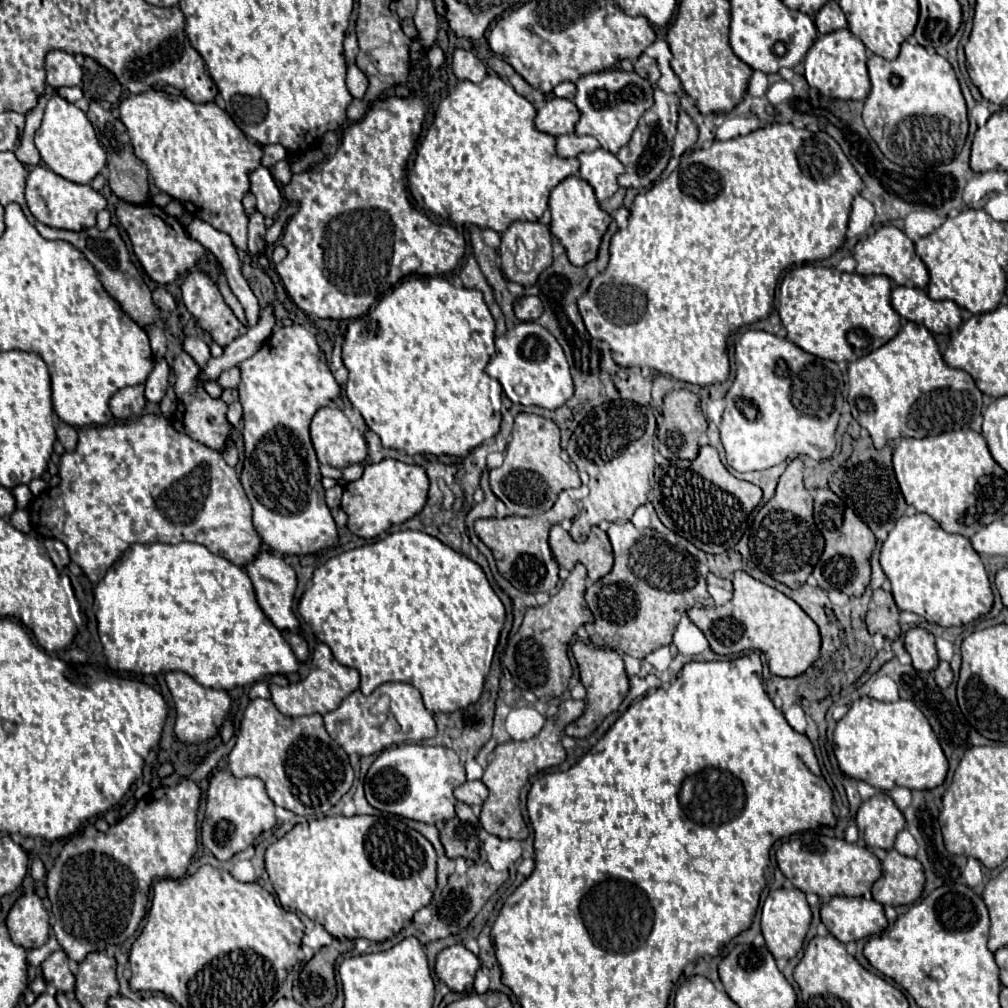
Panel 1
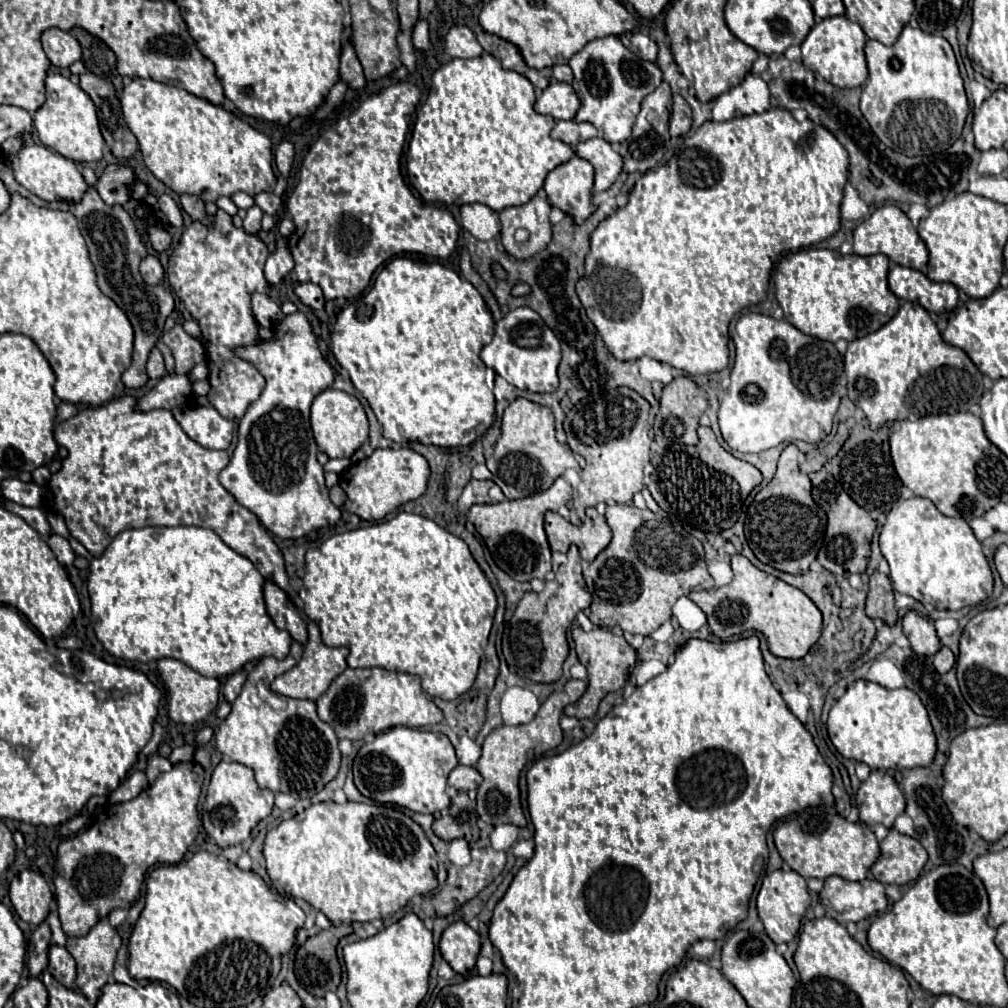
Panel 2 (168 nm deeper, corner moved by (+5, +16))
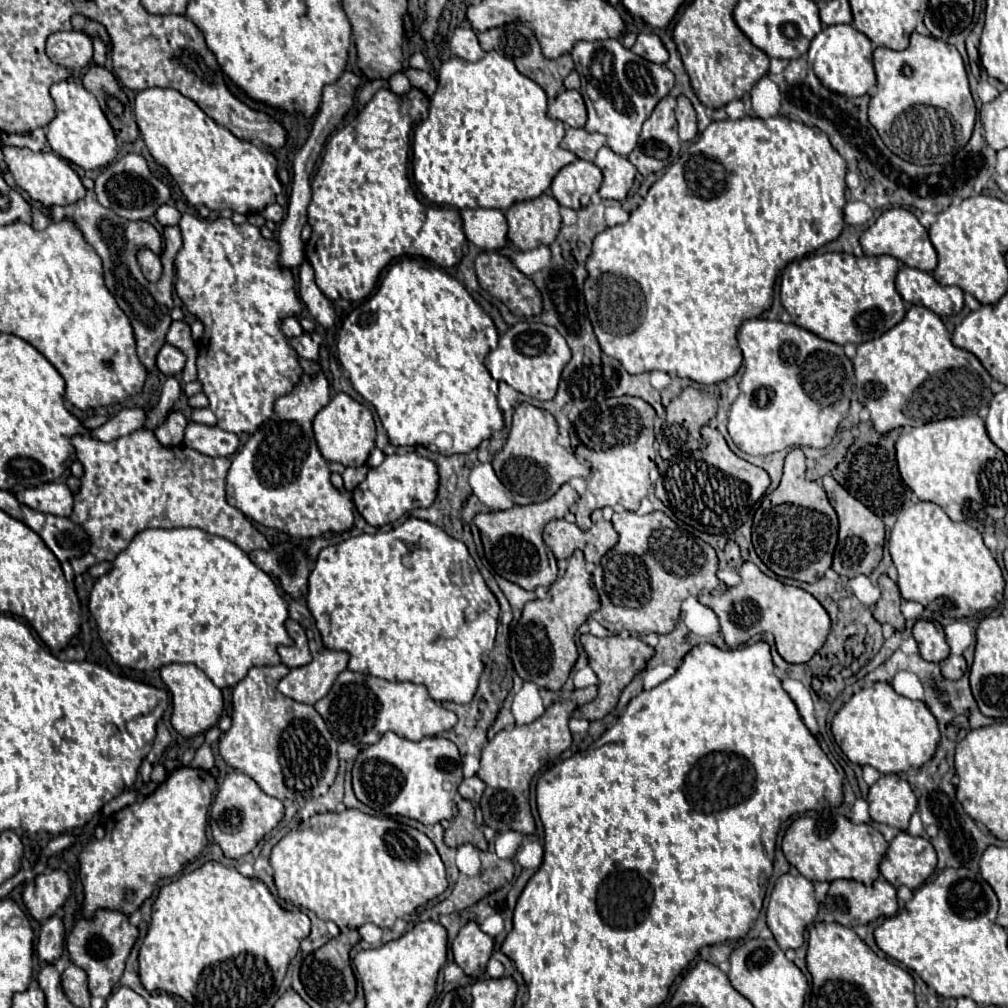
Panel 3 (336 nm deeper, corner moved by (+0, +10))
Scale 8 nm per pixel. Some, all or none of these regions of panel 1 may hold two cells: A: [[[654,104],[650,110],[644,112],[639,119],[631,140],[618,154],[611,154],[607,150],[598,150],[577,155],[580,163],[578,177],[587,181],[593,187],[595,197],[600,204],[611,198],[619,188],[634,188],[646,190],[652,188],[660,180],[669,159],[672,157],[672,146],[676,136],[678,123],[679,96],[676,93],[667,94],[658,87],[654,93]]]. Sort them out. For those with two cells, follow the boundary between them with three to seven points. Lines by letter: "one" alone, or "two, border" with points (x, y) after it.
A: two, border (616, 154), (616, 157), (623, 166), (622, 172), (617, 177), (617, 183), (620, 186)

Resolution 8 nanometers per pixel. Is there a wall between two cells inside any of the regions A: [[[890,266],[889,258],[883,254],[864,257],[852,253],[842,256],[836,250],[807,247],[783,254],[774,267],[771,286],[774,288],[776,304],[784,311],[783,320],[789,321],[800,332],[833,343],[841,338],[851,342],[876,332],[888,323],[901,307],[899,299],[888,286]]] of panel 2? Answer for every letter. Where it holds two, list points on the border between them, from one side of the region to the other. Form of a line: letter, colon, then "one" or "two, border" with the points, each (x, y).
A: one

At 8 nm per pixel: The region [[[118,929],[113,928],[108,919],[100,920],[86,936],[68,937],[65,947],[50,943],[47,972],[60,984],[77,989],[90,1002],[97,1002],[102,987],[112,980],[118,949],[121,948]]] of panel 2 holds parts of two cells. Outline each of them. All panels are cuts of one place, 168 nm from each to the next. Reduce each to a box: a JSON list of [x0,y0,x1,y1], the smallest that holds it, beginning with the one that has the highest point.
[[65,919,122,1002],[47,943,76,988]]

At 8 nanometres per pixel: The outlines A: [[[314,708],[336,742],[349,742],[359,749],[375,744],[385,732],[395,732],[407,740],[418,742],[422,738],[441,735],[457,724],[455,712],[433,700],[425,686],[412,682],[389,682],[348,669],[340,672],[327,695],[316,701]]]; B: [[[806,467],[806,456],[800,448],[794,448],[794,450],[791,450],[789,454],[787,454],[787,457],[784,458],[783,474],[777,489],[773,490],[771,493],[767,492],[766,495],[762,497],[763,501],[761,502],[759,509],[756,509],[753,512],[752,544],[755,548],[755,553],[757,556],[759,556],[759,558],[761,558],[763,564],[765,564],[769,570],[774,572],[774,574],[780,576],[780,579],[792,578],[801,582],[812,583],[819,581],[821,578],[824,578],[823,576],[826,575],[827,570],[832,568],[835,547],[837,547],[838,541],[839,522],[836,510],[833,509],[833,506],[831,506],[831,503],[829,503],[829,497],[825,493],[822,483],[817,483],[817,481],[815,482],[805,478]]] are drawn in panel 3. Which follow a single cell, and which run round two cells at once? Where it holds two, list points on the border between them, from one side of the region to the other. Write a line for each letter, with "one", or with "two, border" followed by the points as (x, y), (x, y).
A: one
B: one

